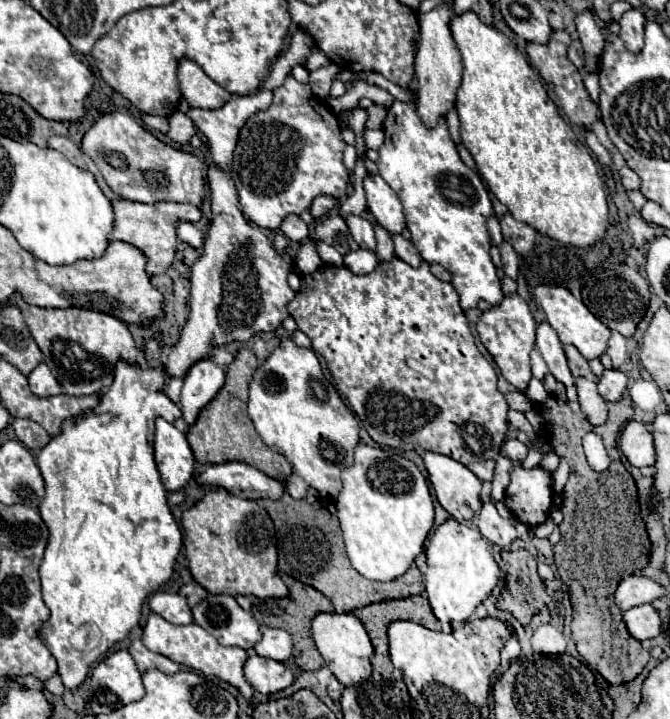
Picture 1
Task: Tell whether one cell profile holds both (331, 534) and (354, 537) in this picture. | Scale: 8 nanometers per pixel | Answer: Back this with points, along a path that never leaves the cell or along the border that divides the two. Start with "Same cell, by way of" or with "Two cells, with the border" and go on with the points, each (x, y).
Two cells, with the border (335, 500), (335, 511), (344, 538), (344, 549), (347, 551), (347, 556), (353, 568), (361, 576), (369, 580), (386, 582)

